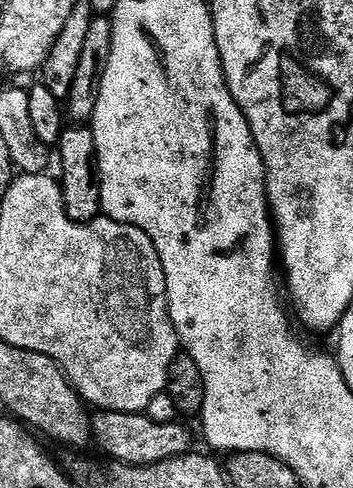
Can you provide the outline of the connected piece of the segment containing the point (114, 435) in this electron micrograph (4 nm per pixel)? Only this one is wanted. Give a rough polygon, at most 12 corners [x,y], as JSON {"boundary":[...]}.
{"boundary":[[95,410],[93,442],[143,467],[191,454],[185,422]]}

